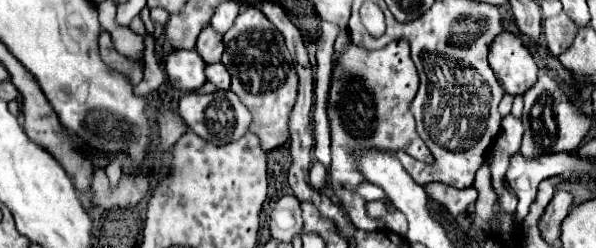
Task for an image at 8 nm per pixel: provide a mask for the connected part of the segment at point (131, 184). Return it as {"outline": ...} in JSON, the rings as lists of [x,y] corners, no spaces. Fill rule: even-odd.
{"outline":[[[98,167],[94,173],[92,189],[94,189],[92,201],[98,207],[104,207],[104,209],[134,207],[148,193],[150,179],[148,179],[148,175],[122,175],[118,181],[118,187],[110,187],[110,181],[108,181],[104,169]]]}

